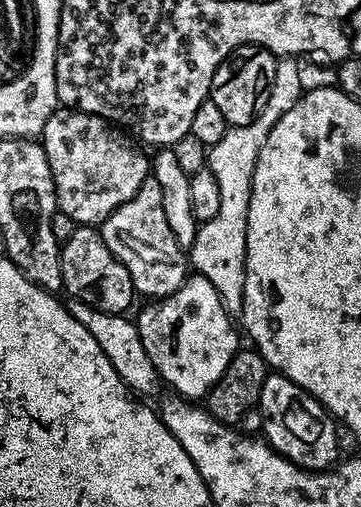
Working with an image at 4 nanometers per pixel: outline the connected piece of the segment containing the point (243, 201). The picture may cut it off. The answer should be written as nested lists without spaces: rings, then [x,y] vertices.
[[[283,57],[275,64],[273,81],[269,89],[269,97],[265,105],[259,108],[255,115],[255,120],[251,122],[250,130],[259,131],[257,135],[247,135],[251,133],[228,133],[222,141],[222,146],[240,147],[247,151],[247,163],[239,163],[236,167],[230,167],[227,163],[214,164],[215,180],[221,193],[221,206],[217,208],[217,213],[209,217],[199,225],[199,232],[189,248],[189,263],[194,274],[205,277],[213,289],[221,297],[225,309],[232,317],[239,317],[243,314],[243,298],[245,297],[245,257],[247,256],[247,218],[249,217],[249,197],[251,196],[251,173],[252,165],[259,156],[259,147],[263,144],[263,135],[273,129],[273,125],[289,109],[293,109],[295,102],[302,97],[305,84],[303,75],[299,72],[299,67],[294,58]]]

